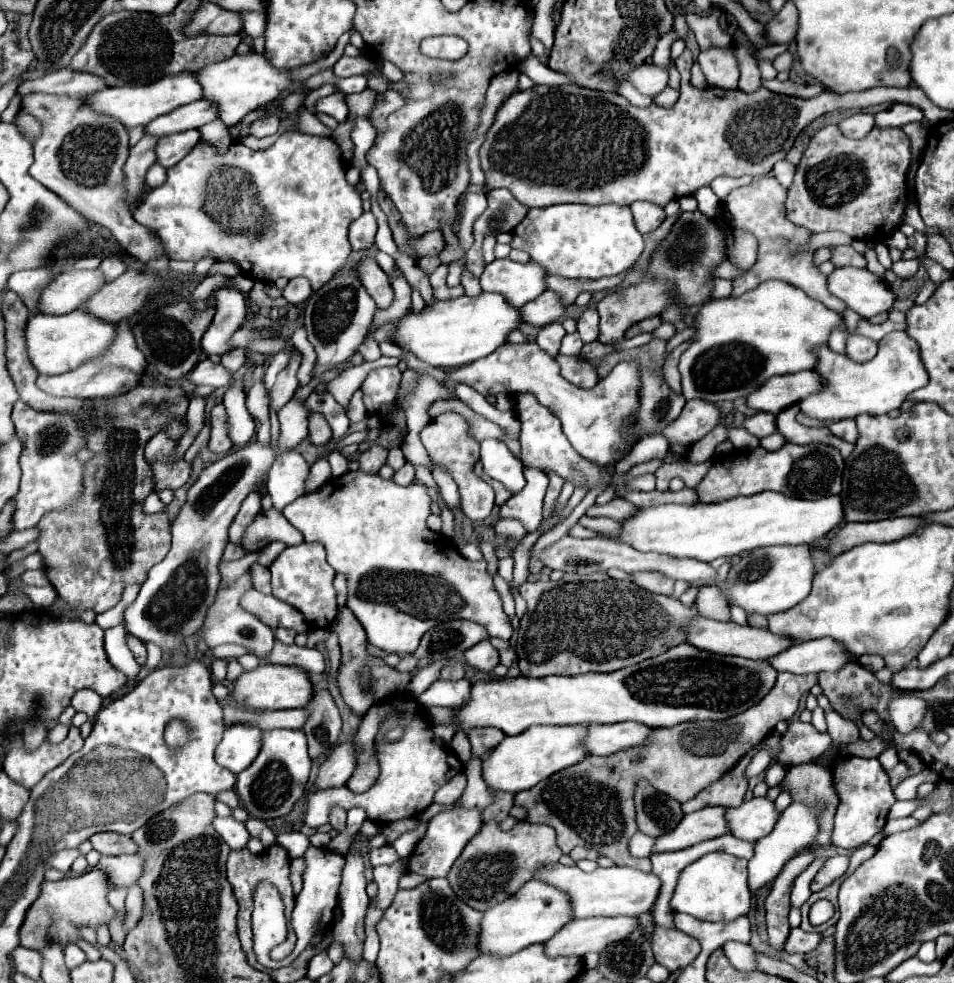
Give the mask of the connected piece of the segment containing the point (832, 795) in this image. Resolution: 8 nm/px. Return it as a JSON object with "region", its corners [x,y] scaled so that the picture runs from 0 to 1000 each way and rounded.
{"region":[[[856,777],[829,779],[823,789],[821,802],[831,808],[831,814],[848,814],[850,820],[855,820],[858,816],[865,817],[865,824],[858,831],[858,848],[856,855],[850,859],[850,863],[871,859],[875,822],[879,817],[871,793],[873,793],[871,783]]]}

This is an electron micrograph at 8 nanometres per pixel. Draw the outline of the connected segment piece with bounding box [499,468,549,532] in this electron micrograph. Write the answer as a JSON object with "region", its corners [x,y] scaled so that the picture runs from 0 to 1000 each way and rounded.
{"region":[[[550,476],[550,496],[538,503],[523,519],[523,527],[540,527],[552,541],[561,541],[569,529],[569,507],[575,486],[561,476]]]}

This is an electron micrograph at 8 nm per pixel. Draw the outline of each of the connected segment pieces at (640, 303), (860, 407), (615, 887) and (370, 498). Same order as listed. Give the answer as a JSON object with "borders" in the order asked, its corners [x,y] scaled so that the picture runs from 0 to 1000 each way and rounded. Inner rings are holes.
{"borders":[[[[714,216],[712,224],[708,226],[703,238],[697,242],[693,252],[684,258],[680,269],[680,285],[659,291],[653,295],[647,295],[632,303],[626,309],[626,317],[630,321],[628,330],[628,348],[643,350],[653,346],[653,340],[659,332],[668,330],[670,326],[691,321],[697,315],[697,309],[701,307],[701,299],[710,301],[712,307],[718,311],[737,309],[745,303],[745,277],[747,273],[758,264],[760,260],[760,248],[756,246],[754,234],[745,222],[729,216]],[[676,321],[676,323],[670,323]]],[[[934,338],[926,346],[921,346],[920,351],[919,362],[911,368],[894,368],[888,362],[873,358],[869,352],[858,354],[858,370],[854,376],[863,378],[867,393],[863,395],[863,399],[840,407],[840,419],[863,429],[898,425],[900,421],[923,423],[934,417],[942,417],[955,399],[968,395],[974,389],[963,352],[957,344],[951,342],[951,338]]],[[[575,879],[567,881],[561,893],[571,895],[592,907],[596,907],[601,916],[603,934],[617,934],[617,932],[670,932],[680,928],[691,911],[693,895],[684,887],[672,887],[659,881],[640,881],[640,883],[626,883],[622,887],[611,887],[605,881],[590,881],[590,879]]],[[[364,480],[341,490],[332,501],[301,513],[297,523],[320,545],[320,551],[336,551],[343,560],[343,572],[353,584],[364,588],[364,616],[381,635],[385,651],[391,657],[404,663],[433,665],[441,647],[456,637],[456,631],[466,633],[477,629],[498,631],[510,639],[513,647],[534,651],[538,643],[536,631],[527,623],[527,612],[517,596],[517,588],[508,580],[508,570],[494,572],[485,568],[473,547],[450,539],[450,513],[452,505],[443,492],[433,490],[429,494],[418,494],[397,482]]]]}

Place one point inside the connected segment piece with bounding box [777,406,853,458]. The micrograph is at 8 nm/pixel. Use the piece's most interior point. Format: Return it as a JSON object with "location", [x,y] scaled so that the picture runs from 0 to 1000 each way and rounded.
{"location":[826,433]}

